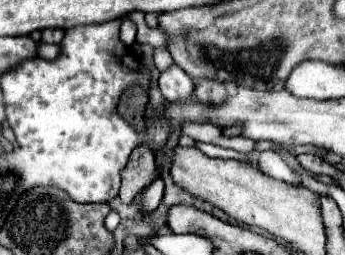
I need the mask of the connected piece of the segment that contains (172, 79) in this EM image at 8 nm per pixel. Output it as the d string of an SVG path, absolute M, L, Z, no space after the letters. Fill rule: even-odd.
M170 66L160 74L160 90L162 94L170 94L170 102L180 102L182 98L194 96L194 80L178 66Z

